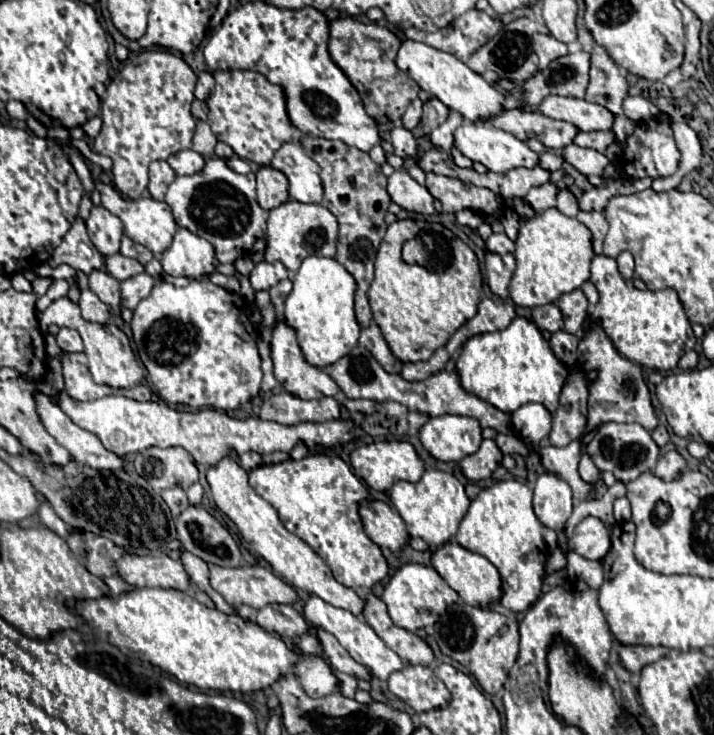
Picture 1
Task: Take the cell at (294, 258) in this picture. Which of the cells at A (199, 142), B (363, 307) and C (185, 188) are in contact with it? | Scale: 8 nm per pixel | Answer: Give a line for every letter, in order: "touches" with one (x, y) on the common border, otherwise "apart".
A: apart
B: touches (338, 225)
C: touches (266, 223)

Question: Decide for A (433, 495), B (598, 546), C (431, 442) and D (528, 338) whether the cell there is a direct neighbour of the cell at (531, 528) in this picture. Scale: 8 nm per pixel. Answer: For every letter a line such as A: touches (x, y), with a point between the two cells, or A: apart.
A: touches (461, 519)
B: apart
C: apart
D: apart

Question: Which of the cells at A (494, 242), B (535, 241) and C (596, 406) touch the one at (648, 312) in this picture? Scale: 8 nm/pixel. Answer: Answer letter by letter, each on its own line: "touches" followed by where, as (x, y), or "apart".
A: apart
B: touches (589, 267)
C: touches (618, 350)

